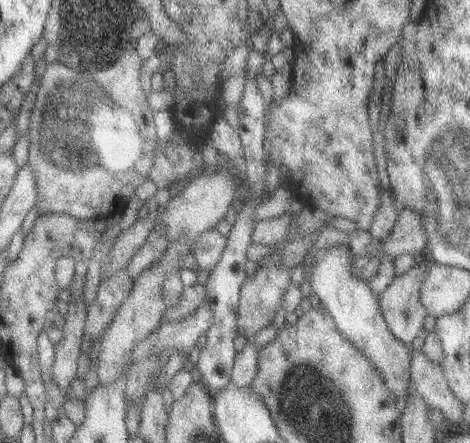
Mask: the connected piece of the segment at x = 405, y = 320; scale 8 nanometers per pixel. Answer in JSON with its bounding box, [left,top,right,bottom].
[377,255,428,347]

